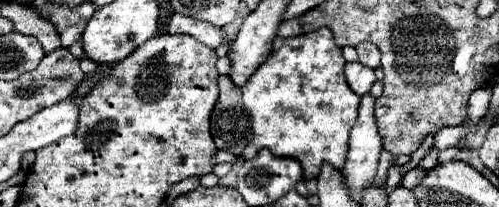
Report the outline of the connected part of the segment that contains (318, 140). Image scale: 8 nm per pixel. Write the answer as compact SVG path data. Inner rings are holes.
M322 27L310 35L300 35L294 39L274 39L272 53L268 59L254 71L254 75L242 87L244 107L252 117L252 141L242 151L242 157L248 161L258 155L260 149L270 149L276 157L292 157L302 165L304 179L312 179L320 175L320 167L324 163L332 163L334 169L344 167L350 129L358 119L360 95L350 91L350 85L344 77L344 57L342 49L334 43L332 31Z

